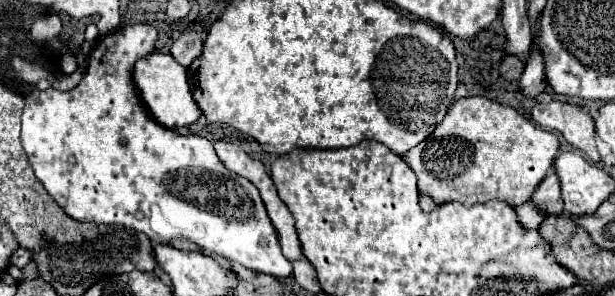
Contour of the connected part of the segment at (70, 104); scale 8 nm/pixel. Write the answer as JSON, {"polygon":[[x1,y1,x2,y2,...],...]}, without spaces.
{"polygon":[[133,23,97,39,87,59,81,83,71,91,31,91,25,97,21,143,35,177,61,209,77,219,105,225,123,225,145,233,153,243,187,239,201,249,241,263,257,273,289,277,293,267,283,257,271,219,255,185,231,173,217,157,213,143,199,135,181,135,159,125,139,99,135,85,135,61,155,53,157,29,147,23]]}

